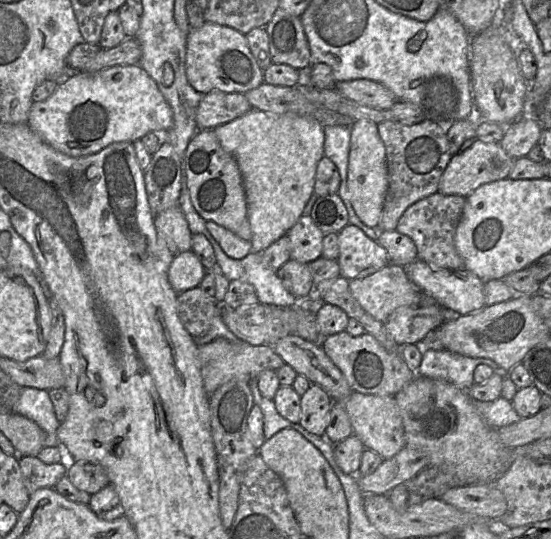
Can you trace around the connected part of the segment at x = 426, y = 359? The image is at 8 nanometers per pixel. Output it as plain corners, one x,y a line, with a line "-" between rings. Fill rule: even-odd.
423,350
416,375
444,380
462,390
468,390
474,384
474,369
479,364
490,366
494,372
499,368
489,358
469,357
448,350

